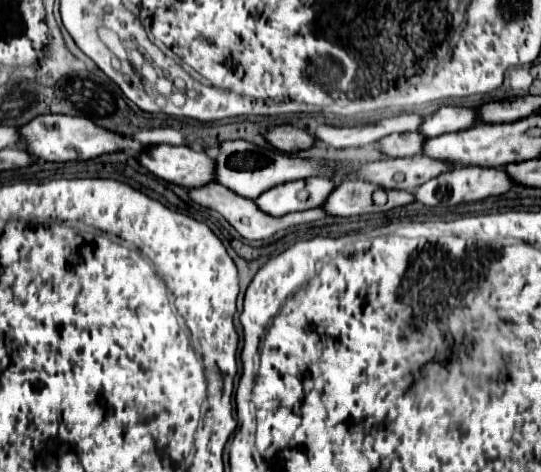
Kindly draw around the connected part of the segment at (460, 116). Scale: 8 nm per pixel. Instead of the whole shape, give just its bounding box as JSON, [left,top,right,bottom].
[420,107,478,137]

